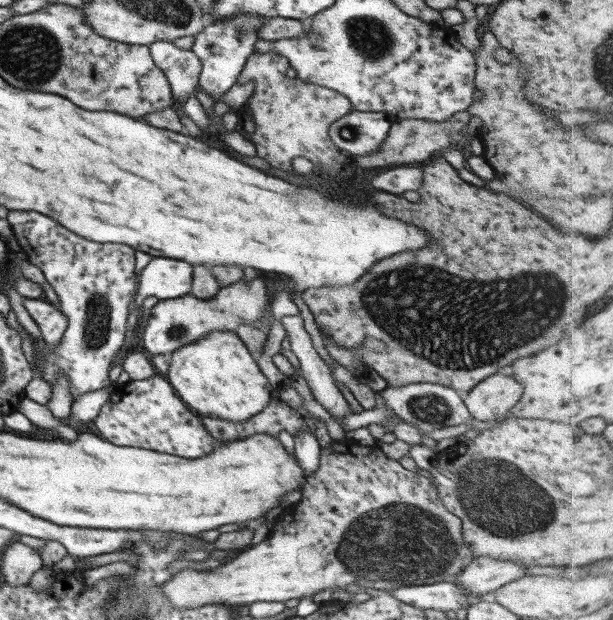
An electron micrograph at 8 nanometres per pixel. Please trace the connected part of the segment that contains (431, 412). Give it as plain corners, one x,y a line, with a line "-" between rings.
431,383
386,386
379,394
394,415
414,427
420,427
424,433
438,428
458,426
471,420
470,412
463,402
464,397
448,386

